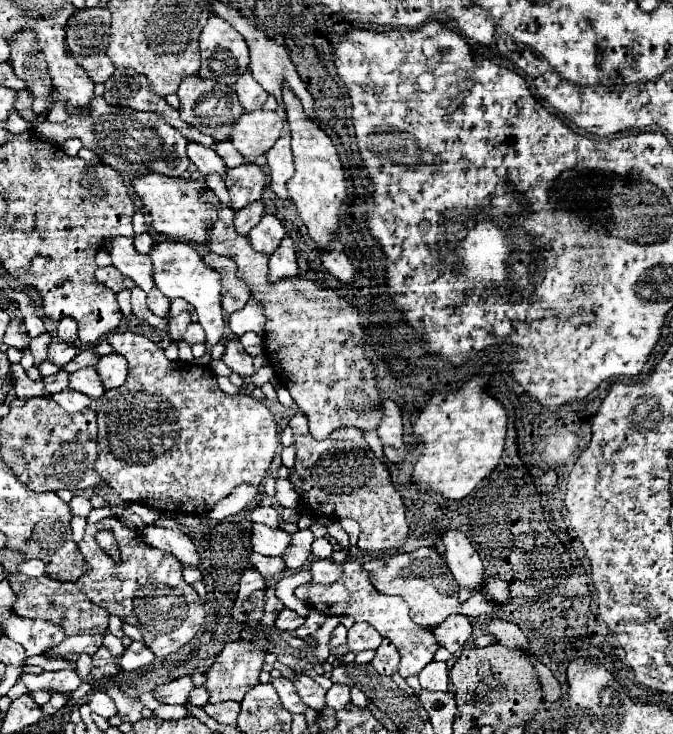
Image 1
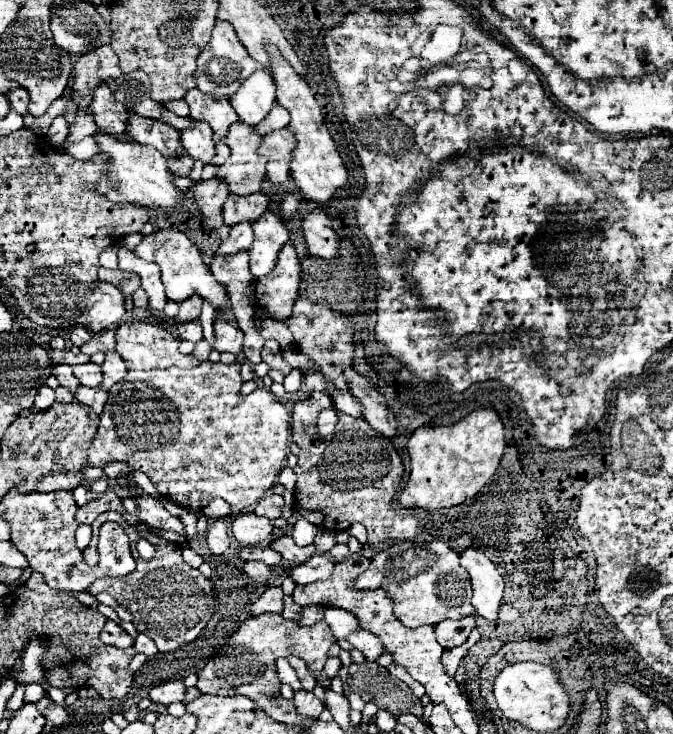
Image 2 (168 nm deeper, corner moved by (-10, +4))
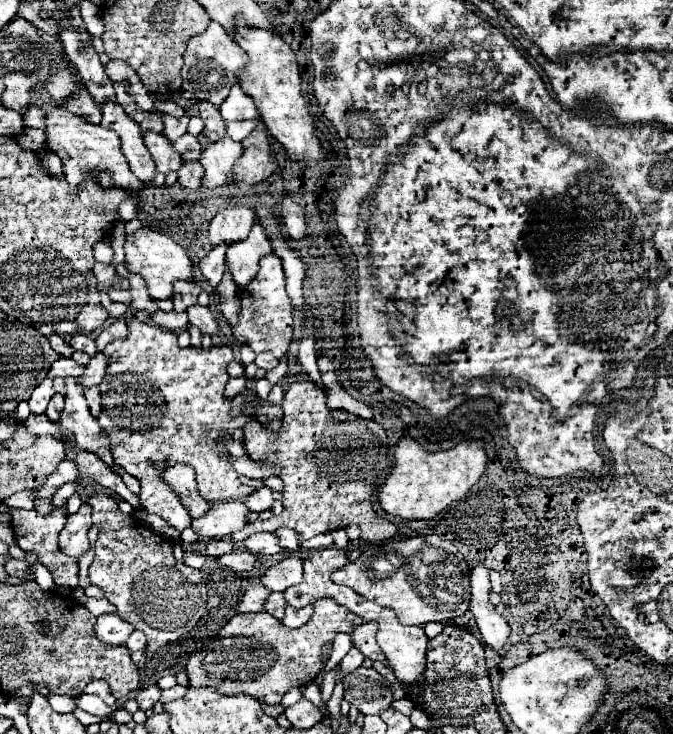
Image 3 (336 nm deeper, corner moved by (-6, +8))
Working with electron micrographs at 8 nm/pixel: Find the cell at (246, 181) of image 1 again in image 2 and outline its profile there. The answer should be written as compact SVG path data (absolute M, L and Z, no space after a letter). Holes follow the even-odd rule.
M260 190L250 196L230 194L224 202L224 222L236 224L242 220L258 220L268 210L268 196Z

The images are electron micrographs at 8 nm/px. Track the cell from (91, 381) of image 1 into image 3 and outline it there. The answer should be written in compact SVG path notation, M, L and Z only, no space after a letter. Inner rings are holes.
M60 358L60 360L56 360L52 364L50 372L48 372L50 378L58 378L58 376L60 378L66 378L66 376L76 376L78 378L80 374L84 374L84 366L80 366L72 358Z

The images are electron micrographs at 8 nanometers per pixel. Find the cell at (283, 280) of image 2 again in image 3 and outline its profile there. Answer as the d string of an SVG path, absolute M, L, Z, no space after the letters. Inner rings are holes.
M276 254L260 258L260 270L256 278L248 286L244 286L238 324L236 328L232 328L232 336L240 344L250 346L256 354L272 352L278 360L282 360L288 354L292 342L292 304L286 294L282 260Z

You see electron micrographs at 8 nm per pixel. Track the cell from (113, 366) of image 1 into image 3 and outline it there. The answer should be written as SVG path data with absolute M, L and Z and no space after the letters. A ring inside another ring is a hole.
M96 354L96 356L86 364L86 370L84 370L84 374L78 378L78 382L80 382L84 388L96 386L98 382L102 382L104 372L106 372L106 366L108 366L106 356L104 356L104 354Z

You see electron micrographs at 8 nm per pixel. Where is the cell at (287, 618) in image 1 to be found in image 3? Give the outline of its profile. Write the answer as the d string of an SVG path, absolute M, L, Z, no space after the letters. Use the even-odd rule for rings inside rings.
M272 592L272 594L268 594L268 598L266 598L266 602L264 602L264 612L268 612L268 614L272 614L274 618L282 620L282 616L284 616L284 606L286 606L284 596L278 594L278 592Z

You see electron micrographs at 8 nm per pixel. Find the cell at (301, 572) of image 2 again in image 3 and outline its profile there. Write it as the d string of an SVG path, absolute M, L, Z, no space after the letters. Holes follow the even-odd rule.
M294 556L280 560L260 576L262 586L268 588L270 592L284 592L286 588L298 584L300 580L302 580L302 560Z

